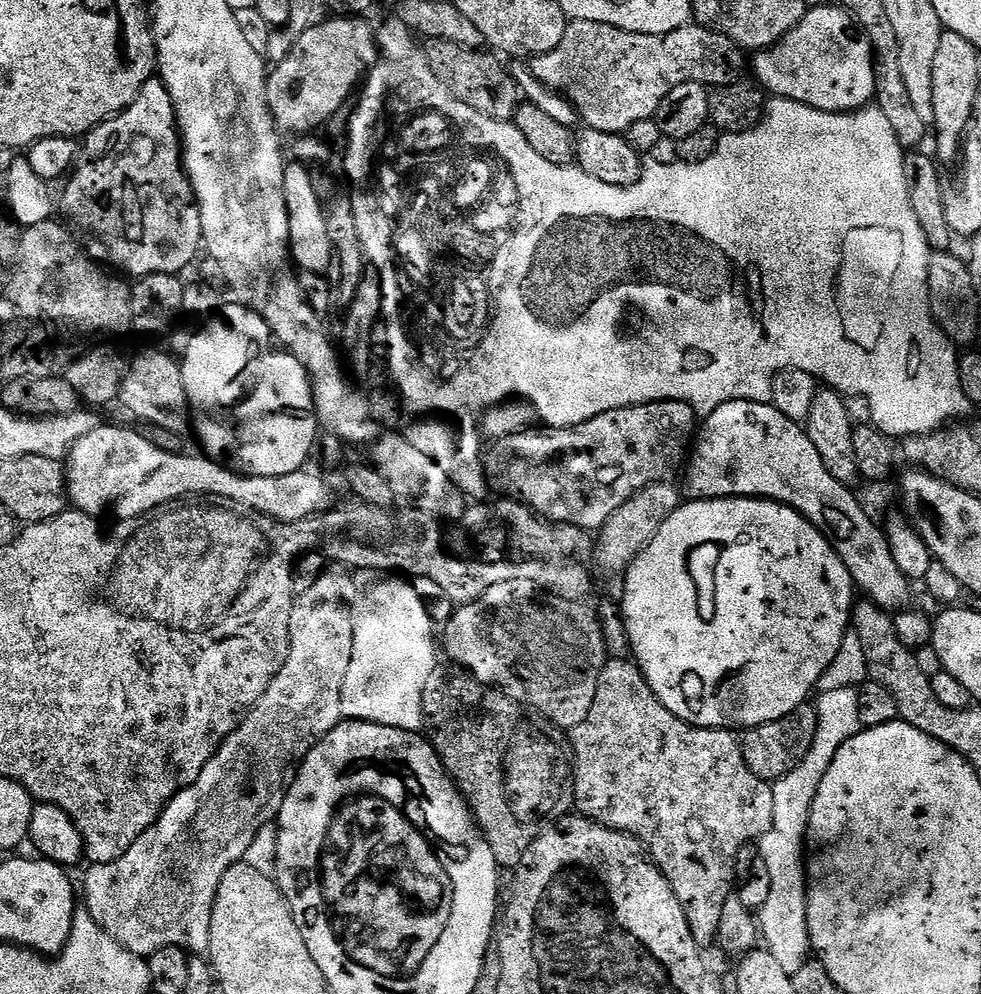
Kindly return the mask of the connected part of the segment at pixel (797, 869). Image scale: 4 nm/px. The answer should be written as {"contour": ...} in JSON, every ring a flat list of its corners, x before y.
{"contour":[[855,687,830,690,819,693,814,707,818,718,818,730,806,758,790,774,772,784,774,794,774,822,770,830,758,842,762,868,768,871,768,893,764,905,758,908,758,927,763,947,786,970,795,976,802,966,809,963,812,943,808,933,808,877,806,875,806,841,808,839,808,819,818,786,834,762,834,754,851,736,861,731,858,714,859,691]]}

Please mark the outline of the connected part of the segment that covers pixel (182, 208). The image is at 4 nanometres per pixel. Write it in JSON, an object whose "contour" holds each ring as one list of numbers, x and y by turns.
{"contour":[[149,82,141,86,140,92,133,104,128,105,123,112,105,120,103,124,97,124,91,132,83,137,82,143,84,143,84,148,82,144,78,152,78,159,74,164,74,171,67,177,67,180,69,179,68,189,64,192,64,208,68,211,69,218,76,220,77,226,84,228,85,234,92,236,93,242,100,244,101,250,108,252,109,258,116,260,117,266,125,268,132,275,132,278,166,274,173,270,180,270,176,268,186,267,188,260,192,260,196,256,196,244,198,248,198,245,201,243,202,222,198,218,195,203,190,202,188,173,182,170,180,134,179,131,174,130,172,99,170,98,170,94,164,91,163,83]]}

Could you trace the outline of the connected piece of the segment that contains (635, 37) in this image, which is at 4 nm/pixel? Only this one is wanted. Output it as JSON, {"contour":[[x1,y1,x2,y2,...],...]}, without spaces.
{"contour":[[574,20,564,31,562,42,554,46,546,54,535,57,531,61,532,73,552,91,568,97,579,119,587,127,603,132,617,134,627,133,630,126,639,120,651,120,655,117,660,104,679,84,699,82,705,86,727,86,733,83,736,63,741,53,732,41,722,34,712,32,709,28,699,26,685,26,677,32,665,36,651,36,627,32,609,24,599,24,589,20]]}

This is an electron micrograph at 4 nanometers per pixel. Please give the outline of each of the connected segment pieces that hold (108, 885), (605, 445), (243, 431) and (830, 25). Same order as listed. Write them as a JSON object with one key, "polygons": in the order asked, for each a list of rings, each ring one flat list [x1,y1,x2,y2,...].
{"polygons":[[[342,568,327,569,320,576,318,582,314,586,310,586,310,590,301,593,295,603,292,605,292,643,288,649,288,661,282,666,282,670,270,682,270,686,266,690,266,694,262,694,262,698,252,709,243,717,242,723,235,732,231,732,225,738,223,744,216,753,210,758,210,762,206,762,206,766,202,770,199,778,184,788,179,794,172,799,164,807,164,812,158,819,156,824,150,826,150,830,146,830,138,838,138,842,134,842,134,846,130,846,130,850,126,850,126,854,122,854,122,858,118,858,114,862,106,862,105,864,92,864,89,867,88,877,84,880,84,892,82,888,82,900,86,903,86,910,94,918,94,922,98,922,98,926,102,926,102,930,106,930,106,934,110,934,110,938,114,938,126,950,130,950,134,954,145,958,152,953,162,950,166,946,174,946,182,948,189,954,207,953,210,947,210,922,212,921,212,911,214,910,214,902,218,894,218,886,222,882,222,878,226,874,226,870,233,868,235,864,243,861,246,850,250,850,250,842,254,842,254,834,258,834,258,830,262,830,262,826,273,823,279,817,282,810,282,802,284,796,288,792,290,783,288,776,288,768,295,769,303,764,306,757,310,754,310,750,318,743,323,736,330,734,330,730,337,728,342,723,342,713,340,711,340,703,342,702,342,686,346,678,346,670,350,666,350,658,352,656,353,646,353,611,357,601,356,584,349,571]],[[661,400,654,404,633,404,631,408,615,408,609,412,598,414,593,420,587,420,581,424,573,424,571,426,532,426,527,430,517,430,512,435,497,439,493,443,496,445,493,446,492,453,489,456,487,453,486,456,486,475,493,489,497,488,500,494,505,497,520,501,527,508,531,508,536,515,544,517,545,520,553,524,573,524,585,530,593,530,592,528,600,530,603,529,610,516,636,492,640,492,643,488,650,487,652,484,663,484,677,479,675,477,676,471,679,470,680,463,682,463,681,468,685,463,686,453,693,443,694,433,698,428,698,420,696,424,696,419,698,419,698,413,691,404,685,404,682,400]],[[228,304,224,308,224,320,216,319,209,319,201,327,205,328,189,342,180,365,188,407,194,413,194,432,196,428,200,444,205,448,203,451,217,462,227,461,227,456,232,456,231,463,246,476,274,478,301,471,307,465,304,463,312,452,318,429,316,404,312,401,312,379,308,377,308,371,298,358,277,347,272,327,256,313,255,308]],[[843,6,809,7,798,26,791,28,771,48,757,51,755,56,755,83,765,93,781,100,793,100,796,104,817,108,820,112,847,114,869,107,876,95,876,58,872,54,872,44,865,36,863,28,852,17,852,13]]]}

